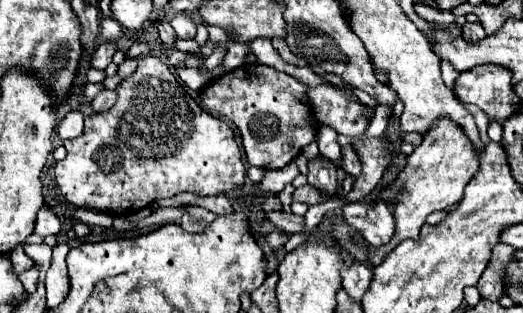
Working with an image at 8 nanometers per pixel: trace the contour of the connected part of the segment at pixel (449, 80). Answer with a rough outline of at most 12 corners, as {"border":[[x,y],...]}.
{"border":[[442,63],[442,79],[454,89],[460,75],[452,65]]}

